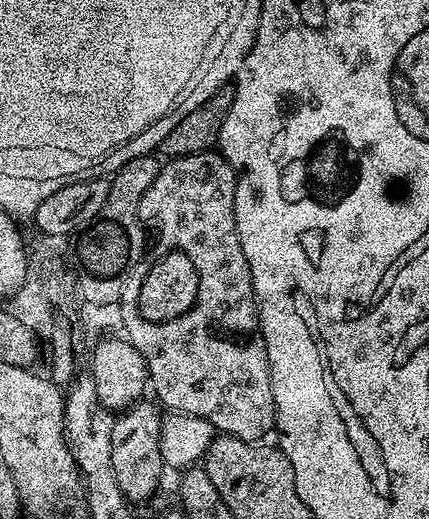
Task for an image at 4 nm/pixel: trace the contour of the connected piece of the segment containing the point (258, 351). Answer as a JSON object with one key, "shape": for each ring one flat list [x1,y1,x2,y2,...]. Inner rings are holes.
{"shape":[[214,149,198,155,179,155,162,163,156,181,152,181,144,197,140,197,138,217,143,224,151,223,158,230,158,243,163,252,182,251,191,258,199,275,198,299,190,311,166,323,144,320,137,307,143,276,137,273,125,280,120,308,122,323,127,331,125,334,140,357,144,357,148,383,152,391,158,394,157,402,170,411,206,419,214,426,215,432,254,445,265,440,262,438,269,431,273,432,276,424,268,353,258,328,258,302,254,300,252,273,236,233,234,177,232,165]]}

